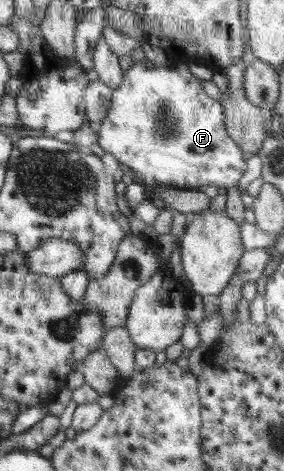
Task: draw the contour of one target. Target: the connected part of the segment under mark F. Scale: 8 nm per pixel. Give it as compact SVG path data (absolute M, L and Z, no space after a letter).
M145 59L142 62L136 62L129 70L125 73L125 80L119 84L117 89L112 90L112 100L110 109L108 110L107 116L99 121L98 124L95 124L95 131L97 133L98 143L101 146L101 149L111 153L113 157L116 157L119 162L123 163L128 171L132 171L136 174L137 178L151 180L153 182L165 183L175 188L186 188L186 189L199 189L202 185L215 185L221 189L232 188L233 186L239 183L241 175L245 172L245 159L243 159L243 153L241 153L241 148L239 145L225 133L225 125L223 125L223 107L213 101L201 87L201 81L191 75L189 71L188 63L180 64L173 67L172 65L168 66L159 66L152 63L150 60Z

